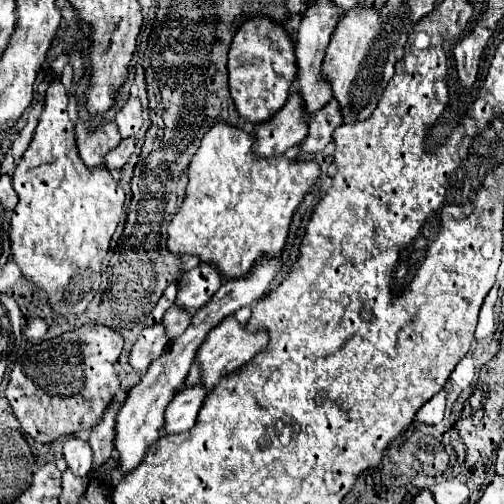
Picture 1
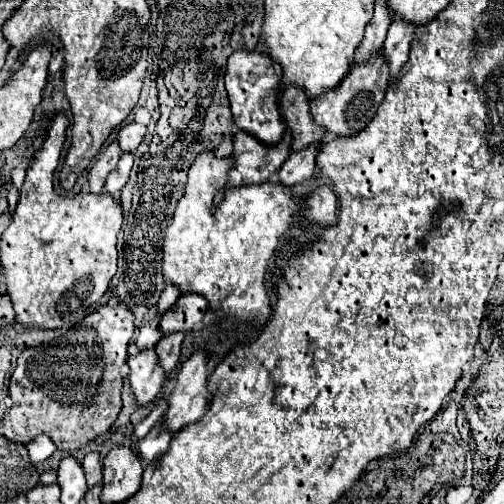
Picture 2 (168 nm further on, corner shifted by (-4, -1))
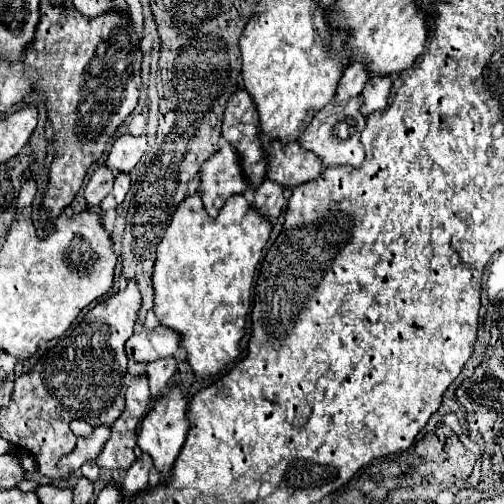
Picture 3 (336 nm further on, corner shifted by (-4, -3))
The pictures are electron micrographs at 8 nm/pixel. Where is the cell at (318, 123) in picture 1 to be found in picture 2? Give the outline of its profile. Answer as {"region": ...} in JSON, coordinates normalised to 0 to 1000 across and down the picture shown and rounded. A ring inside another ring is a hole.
{"region":[[[621,288],[613,296],[601,296],[593,304],[577,304],[569,319],[558,327],[550,351],[554,363],[565,371],[581,371],[605,355],[613,355],[625,343],[625,308],[633,296]]]}

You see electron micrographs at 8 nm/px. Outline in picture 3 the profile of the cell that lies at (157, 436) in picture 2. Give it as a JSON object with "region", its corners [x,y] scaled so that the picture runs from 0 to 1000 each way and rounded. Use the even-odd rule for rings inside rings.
{"region":[[[284,899],[280,907],[268,911],[268,919],[252,931],[248,954],[244,954],[244,962],[240,962],[240,966],[244,966],[248,994],[292,966],[296,935],[300,935],[300,931],[304,931],[304,911],[300,911],[292,899]]]}

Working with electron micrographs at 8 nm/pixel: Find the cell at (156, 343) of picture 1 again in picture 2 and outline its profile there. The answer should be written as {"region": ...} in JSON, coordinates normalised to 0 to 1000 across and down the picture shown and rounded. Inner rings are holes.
{"region":[[[304,692],[256,708],[252,724],[256,724],[256,760],[268,796],[276,808],[288,808],[315,780],[327,756],[327,740],[312,724],[312,704]]]}

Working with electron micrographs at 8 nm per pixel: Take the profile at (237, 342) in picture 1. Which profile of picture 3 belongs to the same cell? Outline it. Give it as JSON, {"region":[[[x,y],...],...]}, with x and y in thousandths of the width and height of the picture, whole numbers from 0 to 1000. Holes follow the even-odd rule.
{"region":[[[343,764],[339,780],[331,788],[312,792],[304,812],[292,819],[292,827],[280,839],[280,859],[272,871],[272,883],[280,887],[280,895],[288,895],[304,907],[308,931],[315,935],[319,954],[335,946],[343,911],[355,903],[375,851],[379,851],[379,839],[375,839],[375,823],[371,823],[371,788],[355,764]]]}

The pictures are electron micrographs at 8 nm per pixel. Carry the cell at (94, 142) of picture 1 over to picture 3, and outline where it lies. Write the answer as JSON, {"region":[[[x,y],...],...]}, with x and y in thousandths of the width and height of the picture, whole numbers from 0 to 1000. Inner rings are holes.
{"region":[[[204,323],[204,327],[192,327],[173,371],[169,371],[169,395],[173,395],[173,411],[185,415],[185,411],[196,411],[196,403],[216,387],[220,371],[224,371],[224,339]]]}

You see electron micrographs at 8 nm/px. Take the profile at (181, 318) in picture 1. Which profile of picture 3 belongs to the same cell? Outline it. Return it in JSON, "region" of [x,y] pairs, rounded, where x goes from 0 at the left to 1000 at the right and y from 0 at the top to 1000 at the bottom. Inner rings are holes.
{"region":[[[319,708],[312,716],[296,720],[292,732],[292,748],[296,748],[296,764],[300,764],[300,784],[308,788],[323,768],[335,764],[335,756],[343,752],[351,736],[351,716],[347,708]]]}

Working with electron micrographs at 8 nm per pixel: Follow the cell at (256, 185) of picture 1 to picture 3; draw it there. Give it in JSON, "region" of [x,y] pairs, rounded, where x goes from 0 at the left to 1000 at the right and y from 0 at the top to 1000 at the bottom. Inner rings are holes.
{"region":[[[395,379],[367,391],[335,442],[327,470],[312,490],[304,573],[308,573],[308,625],[319,645],[359,661],[359,688],[371,696],[371,716],[395,752],[442,736],[478,704],[478,673],[486,665],[490,625],[498,617],[498,569],[510,526],[522,510],[522,490],[538,466],[542,442],[518,427],[482,387],[462,387],[446,399],[431,431],[415,431]]]}

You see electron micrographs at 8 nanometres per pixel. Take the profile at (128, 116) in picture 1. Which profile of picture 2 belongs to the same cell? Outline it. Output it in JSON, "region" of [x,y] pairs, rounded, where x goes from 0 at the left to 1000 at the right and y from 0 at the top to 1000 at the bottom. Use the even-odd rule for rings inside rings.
{"region":[[[256,244],[256,248],[248,248],[248,252],[236,256],[236,264],[232,264],[232,284],[236,284],[236,292],[240,292],[244,304],[268,304],[272,292],[280,288],[284,272],[288,272],[288,268],[284,268],[280,248]]]}

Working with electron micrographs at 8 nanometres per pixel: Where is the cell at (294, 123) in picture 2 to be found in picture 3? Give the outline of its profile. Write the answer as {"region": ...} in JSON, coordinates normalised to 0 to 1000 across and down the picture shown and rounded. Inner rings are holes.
{"region":[[[546,276],[526,292],[526,300],[534,308],[534,331],[538,331],[530,339],[530,351],[546,355],[569,375],[581,375],[613,355],[625,355],[641,339],[637,315],[625,304],[601,296],[589,280],[558,292],[554,276]]]}

